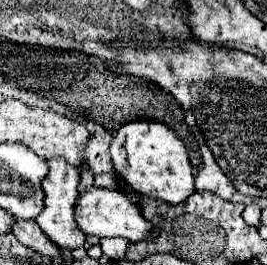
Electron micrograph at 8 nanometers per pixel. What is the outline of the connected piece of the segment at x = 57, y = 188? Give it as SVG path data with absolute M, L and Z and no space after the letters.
M49 159L49 175L43 179L43 191L45 191L45 209L41 211L41 215L35 219L39 223L39 227L43 229L43 233L59 247L59 249L79 249L85 243L85 233L79 231L77 223L75 223L75 199L79 195L77 185L79 185L79 171L77 167L69 167L69 163L65 163L65 159Z

